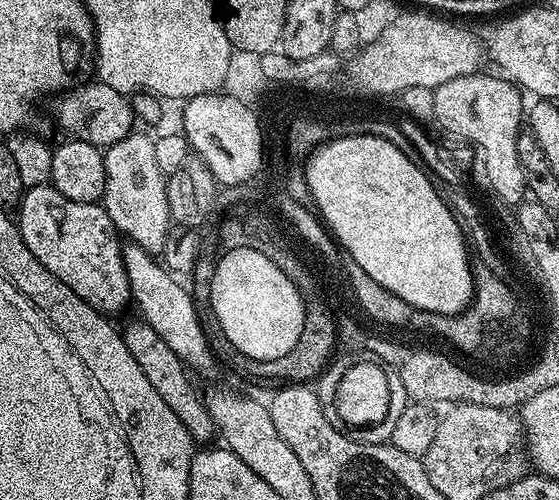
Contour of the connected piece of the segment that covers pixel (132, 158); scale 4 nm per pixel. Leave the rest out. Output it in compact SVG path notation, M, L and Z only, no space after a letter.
M133 131L126 139L103 150L106 163L106 187L104 188L104 210L116 225L117 234L123 235L131 244L145 249L153 255L163 254L166 235L173 229L170 203L166 199L168 183L166 175L158 171L154 156L154 140L144 133Z

